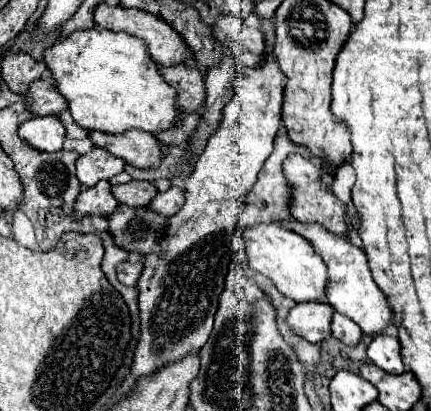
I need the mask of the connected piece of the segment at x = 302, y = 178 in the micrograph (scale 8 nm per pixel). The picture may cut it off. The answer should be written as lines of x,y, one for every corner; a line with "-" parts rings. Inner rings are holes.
290,154
284,164
284,176
288,186
292,188
290,192
290,214
300,220
300,222
320,222
324,224
330,232
340,234
340,236
348,236
348,224
346,224
346,208
344,204
334,196
332,188
328,184
324,184
322,180
322,170
316,162
312,162
310,158
302,156
302,154

